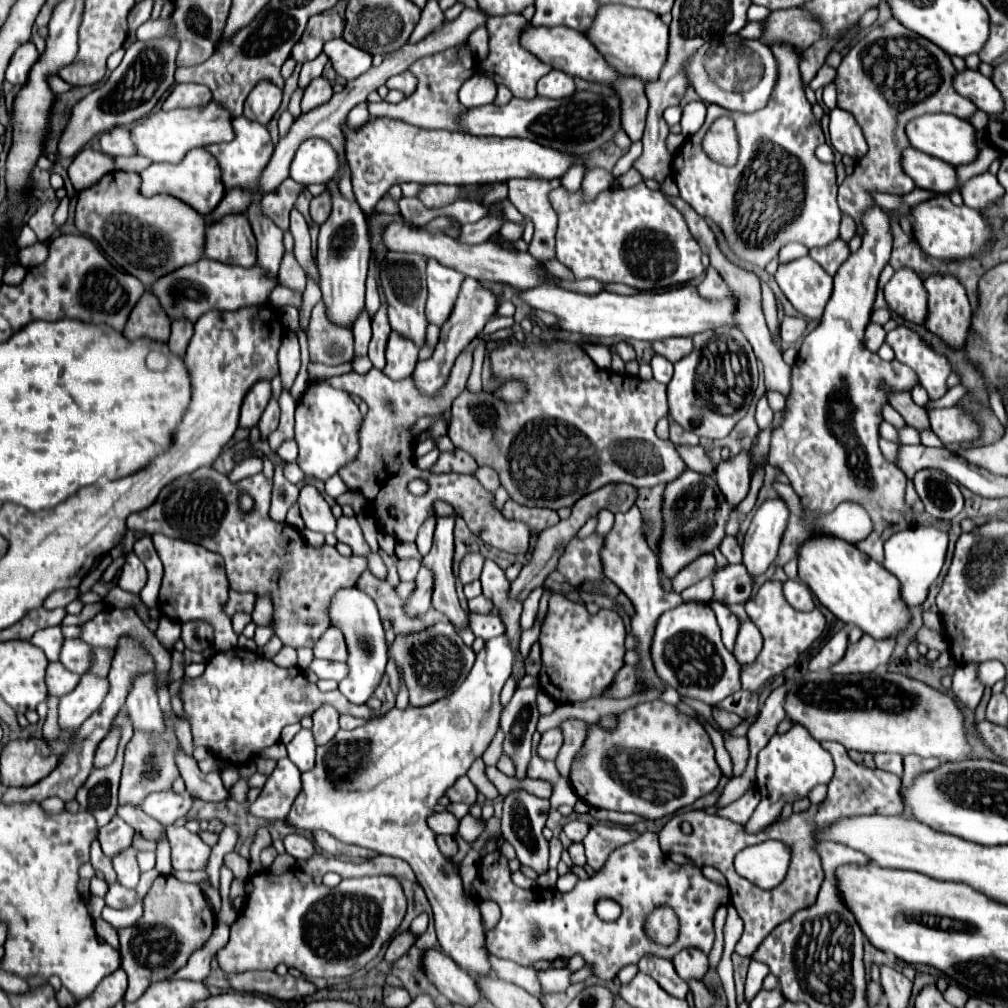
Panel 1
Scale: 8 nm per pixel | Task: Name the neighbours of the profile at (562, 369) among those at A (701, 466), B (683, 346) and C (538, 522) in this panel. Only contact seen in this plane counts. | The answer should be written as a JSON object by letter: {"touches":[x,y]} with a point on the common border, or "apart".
{"A":{"touches":[681,457]},"B":"apart","C":{"touches":[532,506]}}

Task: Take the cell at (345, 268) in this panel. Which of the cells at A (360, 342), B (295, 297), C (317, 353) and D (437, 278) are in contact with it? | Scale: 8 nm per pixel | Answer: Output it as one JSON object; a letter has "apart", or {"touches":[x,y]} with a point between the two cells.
{"A":{"touches":[357,319]},"B":"apart","C":{"touches":[330,319]},"D":"apart"}

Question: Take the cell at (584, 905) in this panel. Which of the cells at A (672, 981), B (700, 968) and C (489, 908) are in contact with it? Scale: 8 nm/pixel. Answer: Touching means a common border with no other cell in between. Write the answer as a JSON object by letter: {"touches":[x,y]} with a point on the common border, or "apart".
{"A":{"touches":[654,955]},"B":{"touches":[690,947]},"C":{"touches":[498,910]}}

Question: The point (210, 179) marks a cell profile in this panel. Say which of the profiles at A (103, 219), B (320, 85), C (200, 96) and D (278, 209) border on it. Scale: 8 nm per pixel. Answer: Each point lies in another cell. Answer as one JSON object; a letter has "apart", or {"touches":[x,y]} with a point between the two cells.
{"A":{"touches":[169,194]},"B":"apart","C":"apart","D":"apart"}

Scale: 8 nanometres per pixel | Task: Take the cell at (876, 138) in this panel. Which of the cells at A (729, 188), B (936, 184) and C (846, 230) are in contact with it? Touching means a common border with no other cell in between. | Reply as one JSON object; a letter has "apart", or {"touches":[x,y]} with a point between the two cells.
{"A":{"touches":[836,199]},"B":{"touches":[903,169]},"C":{"touches":[850,215]}}

